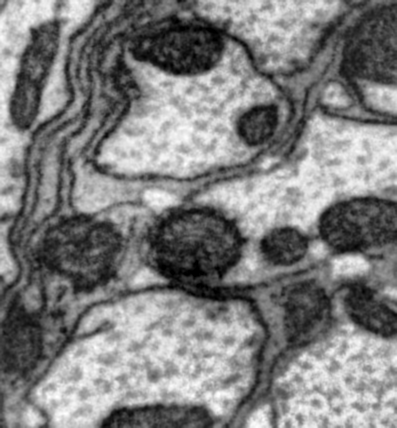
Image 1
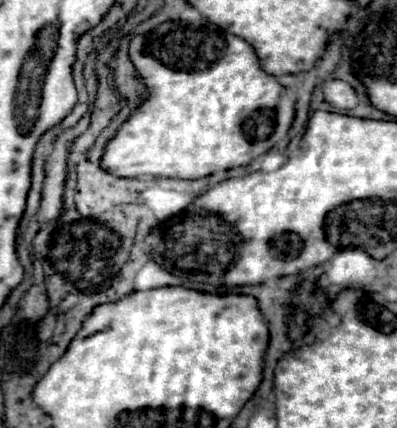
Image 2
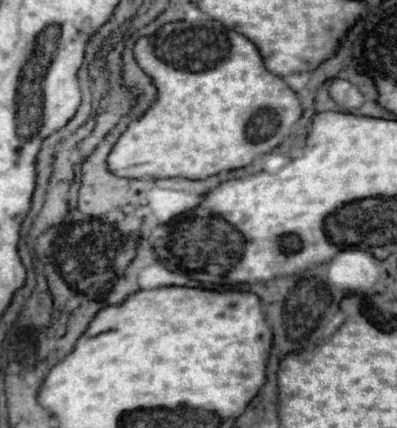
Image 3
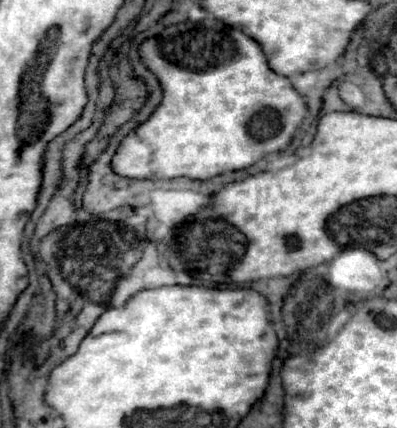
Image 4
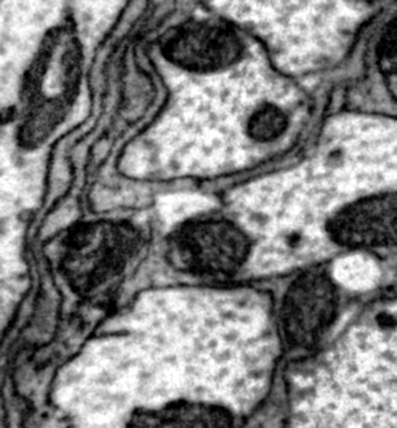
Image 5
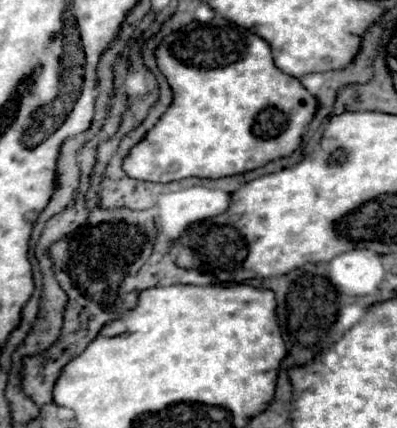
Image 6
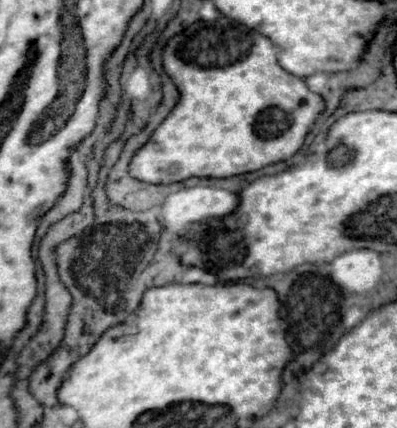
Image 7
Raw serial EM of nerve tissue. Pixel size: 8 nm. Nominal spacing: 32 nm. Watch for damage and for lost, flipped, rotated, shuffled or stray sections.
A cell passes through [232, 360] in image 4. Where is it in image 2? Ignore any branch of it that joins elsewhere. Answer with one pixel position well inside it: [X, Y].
[164, 372]

